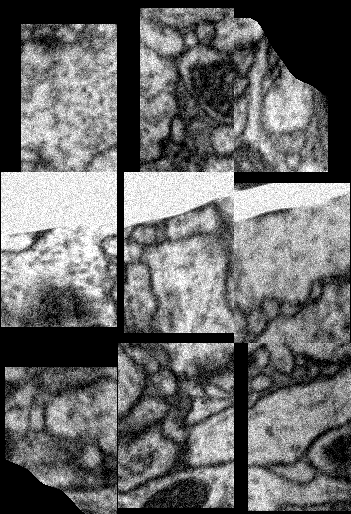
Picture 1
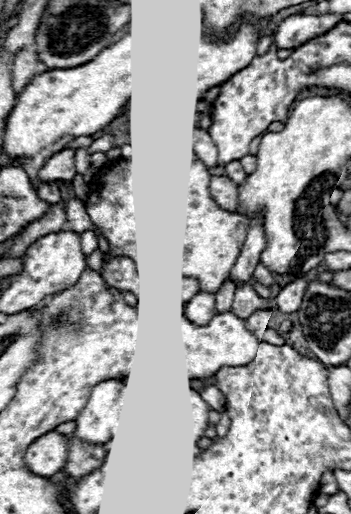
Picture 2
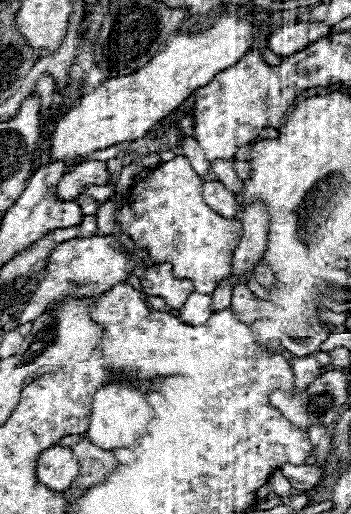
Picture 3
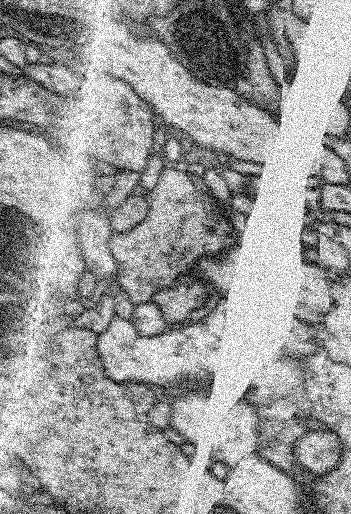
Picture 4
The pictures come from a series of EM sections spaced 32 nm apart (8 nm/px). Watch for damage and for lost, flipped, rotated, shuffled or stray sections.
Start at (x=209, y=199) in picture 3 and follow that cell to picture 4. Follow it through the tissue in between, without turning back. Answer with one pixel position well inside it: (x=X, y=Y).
(x=134, y=211)

